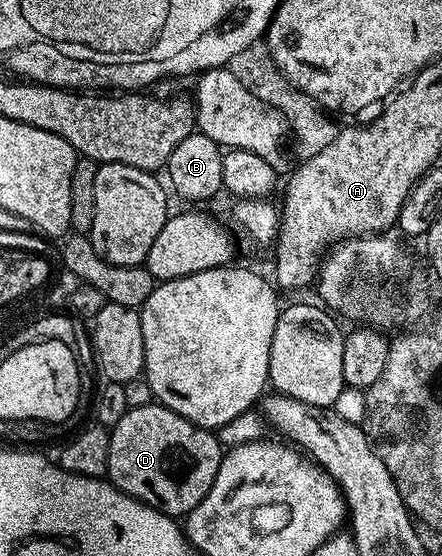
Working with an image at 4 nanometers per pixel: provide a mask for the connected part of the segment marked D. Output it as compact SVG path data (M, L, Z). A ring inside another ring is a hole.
M105 380L93 396L98 425L112 426L109 433L108 479L121 492L174 518L188 517L211 490L223 455L218 433L200 428L159 403L129 408L124 384Z

